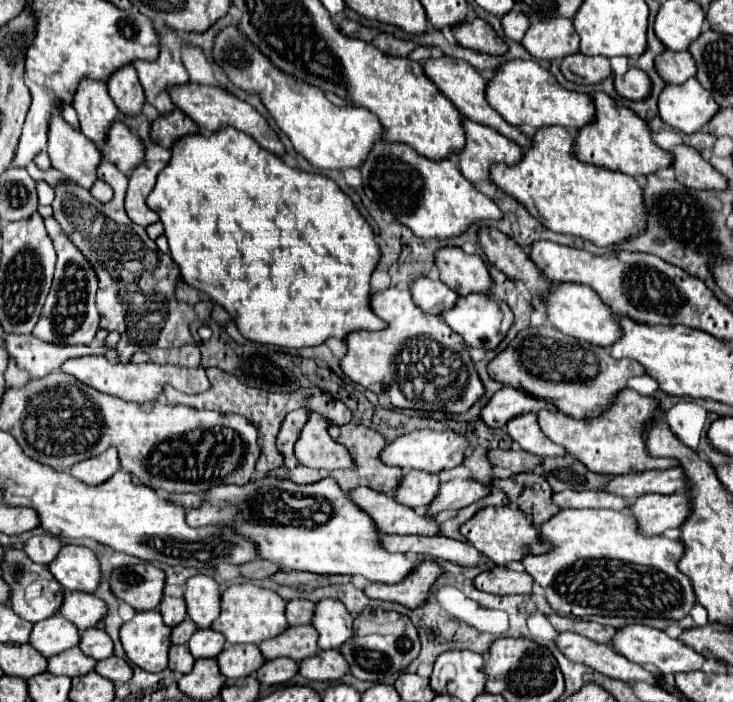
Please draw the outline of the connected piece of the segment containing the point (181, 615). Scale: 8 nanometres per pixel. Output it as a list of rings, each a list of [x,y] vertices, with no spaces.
[[[164,597],[160,603],[160,613],[164,611],[164,623],[168,627],[176,627],[178,623],[182,623],[188,615],[186,611],[186,601],[184,599],[176,599],[176,597]]]

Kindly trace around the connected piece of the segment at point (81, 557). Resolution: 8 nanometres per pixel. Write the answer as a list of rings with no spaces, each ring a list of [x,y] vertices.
[[[64,545],[58,559],[50,563],[50,571],[68,591],[96,593],[102,581],[102,569],[96,553],[80,545]]]

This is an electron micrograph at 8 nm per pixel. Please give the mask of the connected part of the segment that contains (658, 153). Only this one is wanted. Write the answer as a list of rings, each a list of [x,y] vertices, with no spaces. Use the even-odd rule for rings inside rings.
[[[602,91],[592,93],[592,103],[596,109],[592,123],[578,129],[574,137],[574,151],[580,161],[608,167],[626,175],[650,175],[658,167],[668,167],[672,163],[672,155],[654,145],[650,139],[650,129],[646,129],[646,123],[642,123],[634,111],[618,105],[610,95]]]

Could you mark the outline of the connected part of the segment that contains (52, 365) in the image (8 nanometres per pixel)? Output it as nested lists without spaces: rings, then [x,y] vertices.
[[[10,333],[4,337],[4,347],[20,369],[26,369],[32,377],[44,377],[58,371],[60,365],[70,357],[82,357],[92,353],[104,353],[104,347],[84,347],[84,345],[52,345],[32,335]]]

